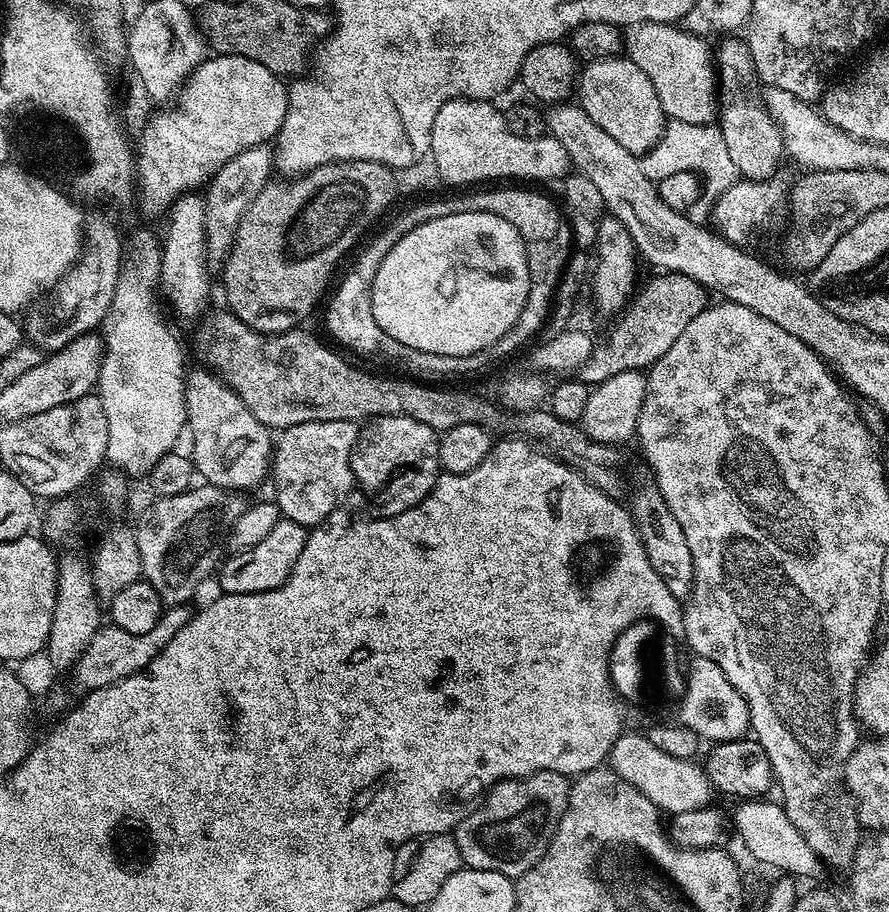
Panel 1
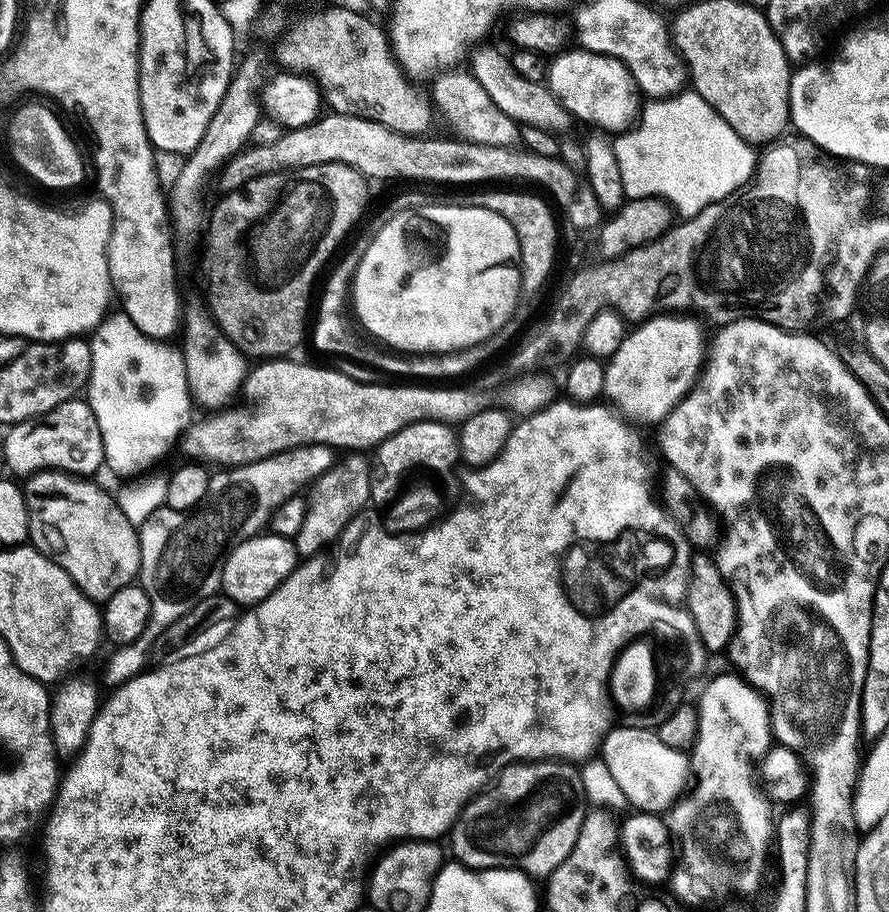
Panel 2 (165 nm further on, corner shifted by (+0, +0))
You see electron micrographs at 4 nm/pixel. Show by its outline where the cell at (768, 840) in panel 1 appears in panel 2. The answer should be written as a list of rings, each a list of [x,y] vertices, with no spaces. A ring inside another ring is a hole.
[[[613,726],[604,735],[602,745],[604,765],[610,770],[610,775],[614,777],[614,782],[618,782],[618,790],[622,790],[625,801],[629,805],[633,804],[633,809],[639,810],[641,813],[667,813],[685,795],[684,787],[687,786],[688,782],[690,784],[689,757],[684,752],[679,752],[670,746],[666,746],[666,742],[662,742],[656,737],[653,729],[643,726],[623,727]]]

